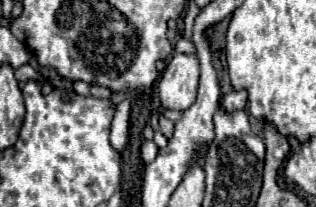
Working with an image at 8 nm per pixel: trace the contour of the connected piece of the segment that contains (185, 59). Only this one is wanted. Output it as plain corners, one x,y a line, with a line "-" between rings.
174,52
158,80
158,98
162,108
180,112
190,108
196,100
198,76
200,76
198,58

